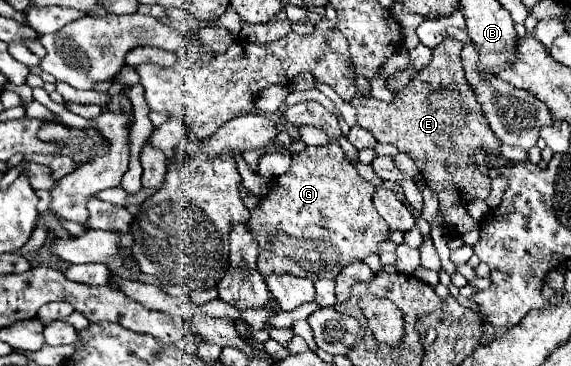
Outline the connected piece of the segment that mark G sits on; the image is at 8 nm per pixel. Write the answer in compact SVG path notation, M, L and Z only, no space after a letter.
M335 140L327 146L307 146L305 152L295 154L293 166L273 180L269 194L259 200L247 224L261 244L257 268L263 278L271 274L289 274L299 278L309 276L313 282L317 278L335 278L347 264L363 260L367 254L379 254L377 244L387 240L389 232L387 222L375 212L375 206L371 204L371 184L357 174Z

